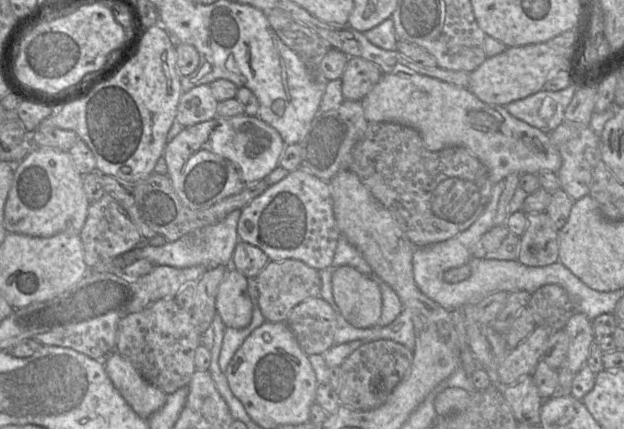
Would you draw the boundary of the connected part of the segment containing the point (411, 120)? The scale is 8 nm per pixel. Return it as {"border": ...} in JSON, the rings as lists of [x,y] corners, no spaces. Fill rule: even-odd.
{"border":[[[384,73],[361,104],[368,122],[410,126],[420,133],[429,151],[451,146],[468,149],[487,168],[493,184],[511,173],[551,171],[557,174],[562,165],[562,157],[548,134],[515,118],[504,106],[481,101],[468,88],[433,77],[419,73]]]}

